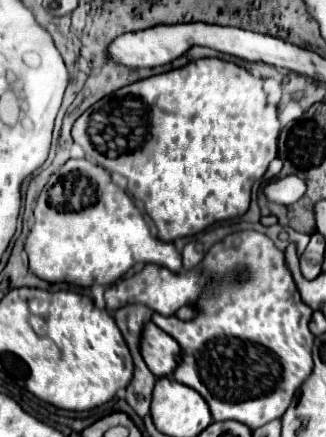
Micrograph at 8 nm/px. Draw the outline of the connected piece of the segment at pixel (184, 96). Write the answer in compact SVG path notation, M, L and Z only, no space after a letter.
M202 58L104 96L74 122L72 138L86 148L88 158L106 164L106 170L114 170L128 180L132 196L136 192L136 198L144 200L146 214L158 228L158 238L170 242L194 236L206 224L238 218L248 210L252 182L262 178L268 164L276 158L278 124L278 110L276 106L268 106L260 78L254 78L232 62Z

